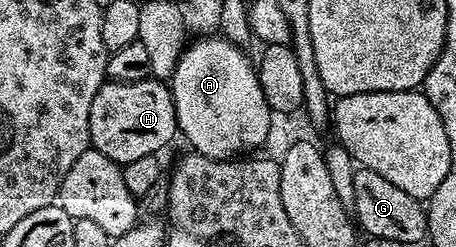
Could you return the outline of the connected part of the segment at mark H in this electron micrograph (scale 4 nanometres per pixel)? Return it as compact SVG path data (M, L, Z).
M147 79L136 83L107 80L96 91L90 112L90 144L108 159L124 166L143 155L158 155L178 133L174 97L169 84Z

